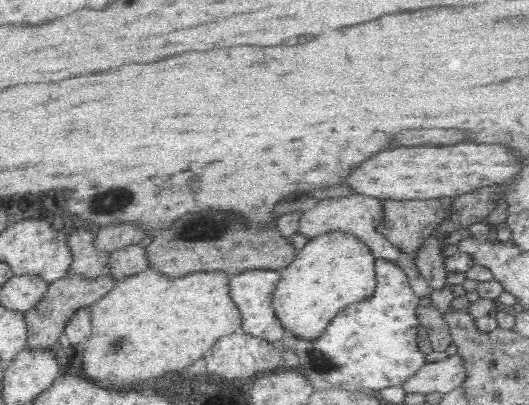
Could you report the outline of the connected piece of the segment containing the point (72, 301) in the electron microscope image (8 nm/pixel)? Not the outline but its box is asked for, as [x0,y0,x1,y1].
[24,272,116,349]

